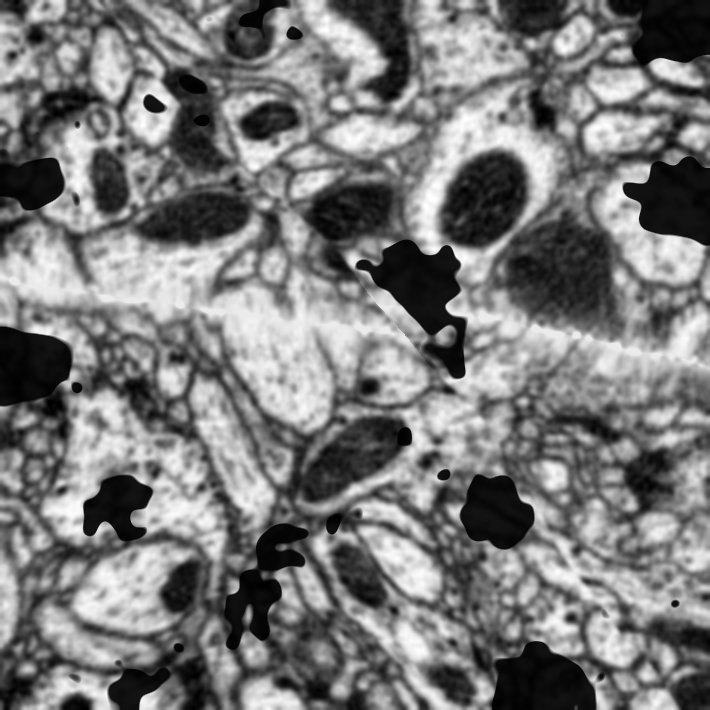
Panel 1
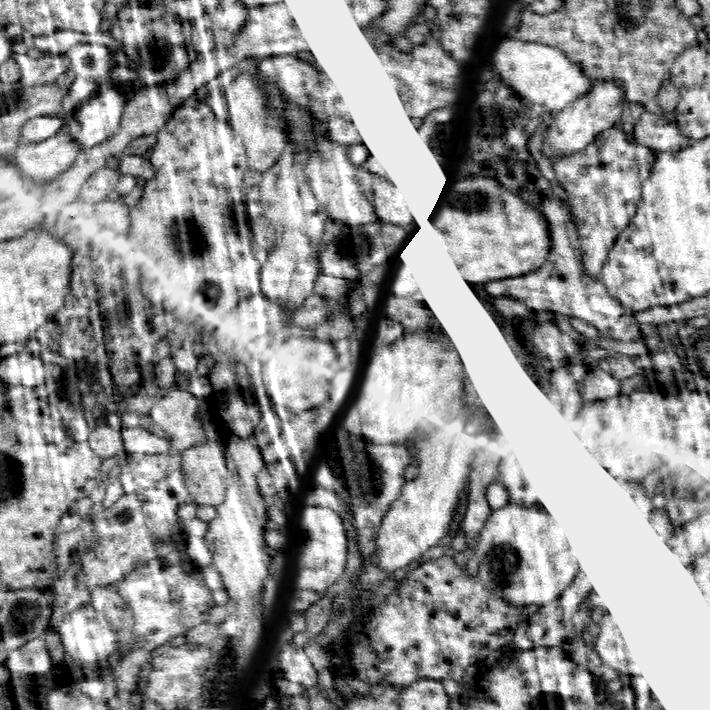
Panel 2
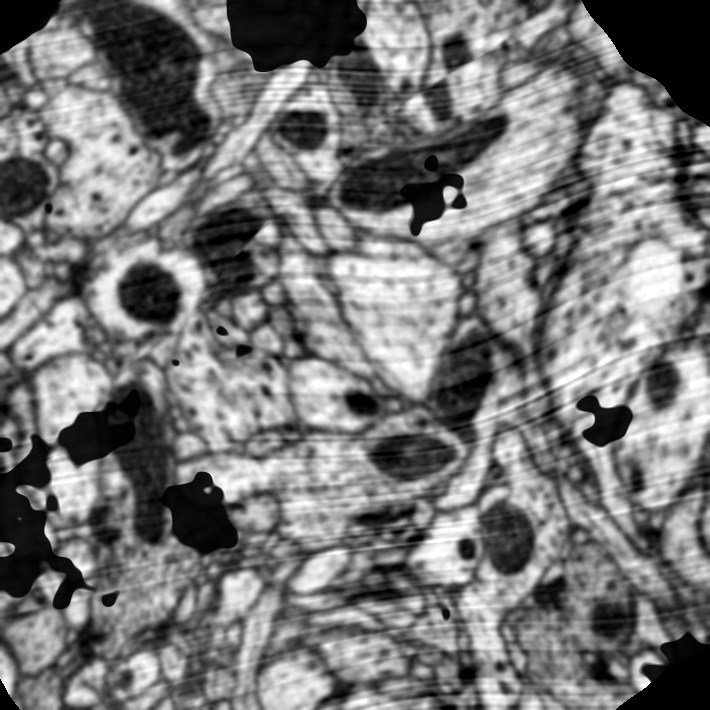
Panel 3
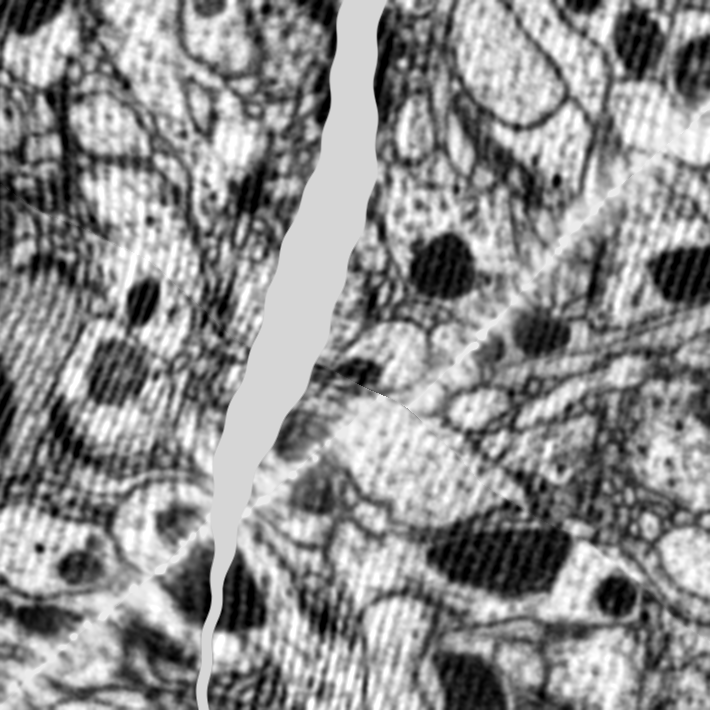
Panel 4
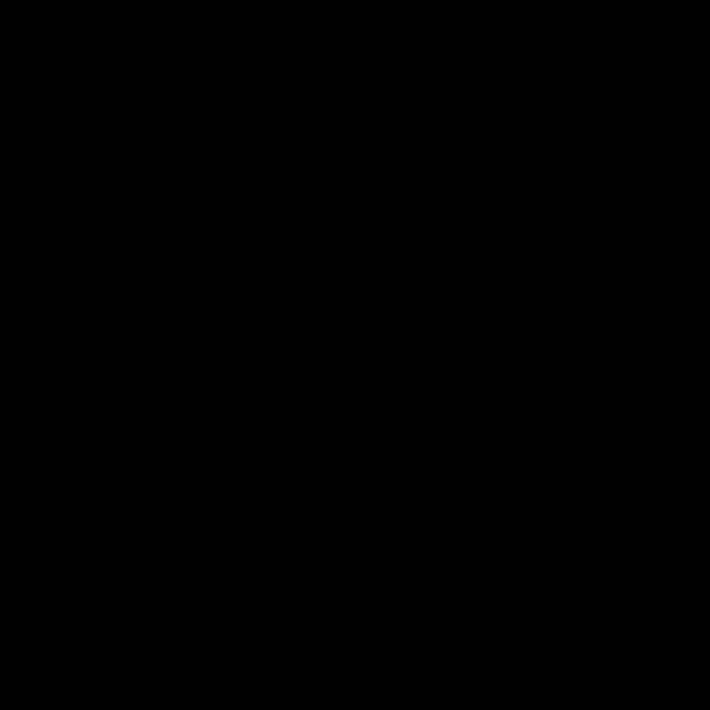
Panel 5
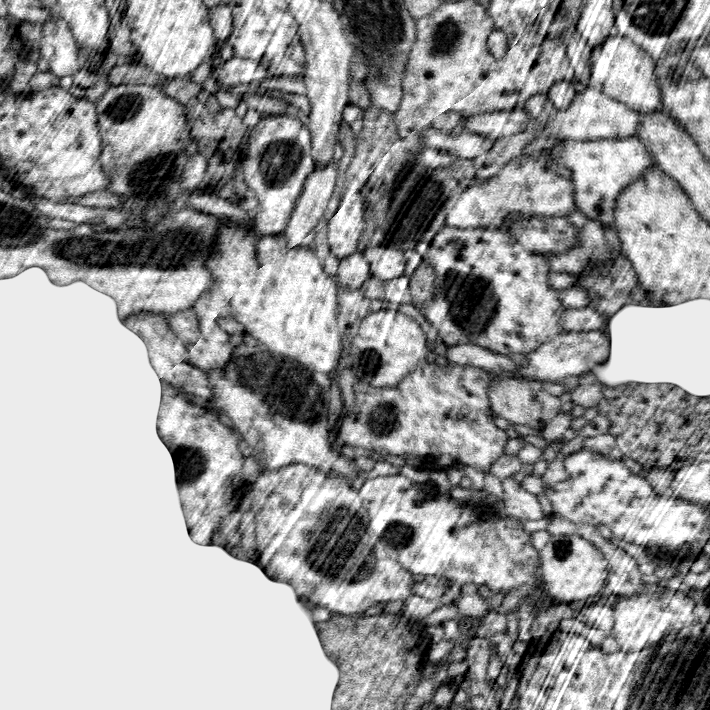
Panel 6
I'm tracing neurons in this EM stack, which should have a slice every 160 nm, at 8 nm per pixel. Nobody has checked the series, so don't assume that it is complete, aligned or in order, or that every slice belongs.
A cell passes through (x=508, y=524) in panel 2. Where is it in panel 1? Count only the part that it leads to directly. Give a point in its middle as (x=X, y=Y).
(x=151, y=582)

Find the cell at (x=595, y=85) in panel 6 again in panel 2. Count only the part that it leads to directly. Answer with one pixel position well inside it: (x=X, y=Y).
(x=41, y=162)

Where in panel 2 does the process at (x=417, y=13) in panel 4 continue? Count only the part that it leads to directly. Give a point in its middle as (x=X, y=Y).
(x=13, y=470)

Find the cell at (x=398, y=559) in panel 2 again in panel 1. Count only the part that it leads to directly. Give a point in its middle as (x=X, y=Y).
(x=214, y=418)

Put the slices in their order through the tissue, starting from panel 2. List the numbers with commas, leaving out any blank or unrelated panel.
2, 1, 3, 6, 4

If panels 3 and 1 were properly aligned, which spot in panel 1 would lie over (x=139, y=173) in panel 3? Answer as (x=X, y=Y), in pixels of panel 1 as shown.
(x=431, y=76)

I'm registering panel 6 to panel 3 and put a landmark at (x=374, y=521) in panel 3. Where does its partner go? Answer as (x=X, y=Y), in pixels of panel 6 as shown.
(x=449, y=465)

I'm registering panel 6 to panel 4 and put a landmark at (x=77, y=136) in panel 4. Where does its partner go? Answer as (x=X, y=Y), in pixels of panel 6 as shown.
(x=565, y=593)

